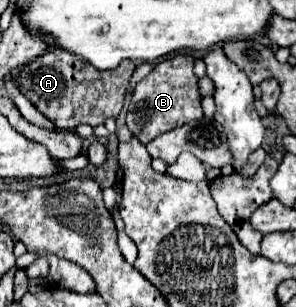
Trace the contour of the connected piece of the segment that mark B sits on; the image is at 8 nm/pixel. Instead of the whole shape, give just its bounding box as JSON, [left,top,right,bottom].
[127,54,203,144]

